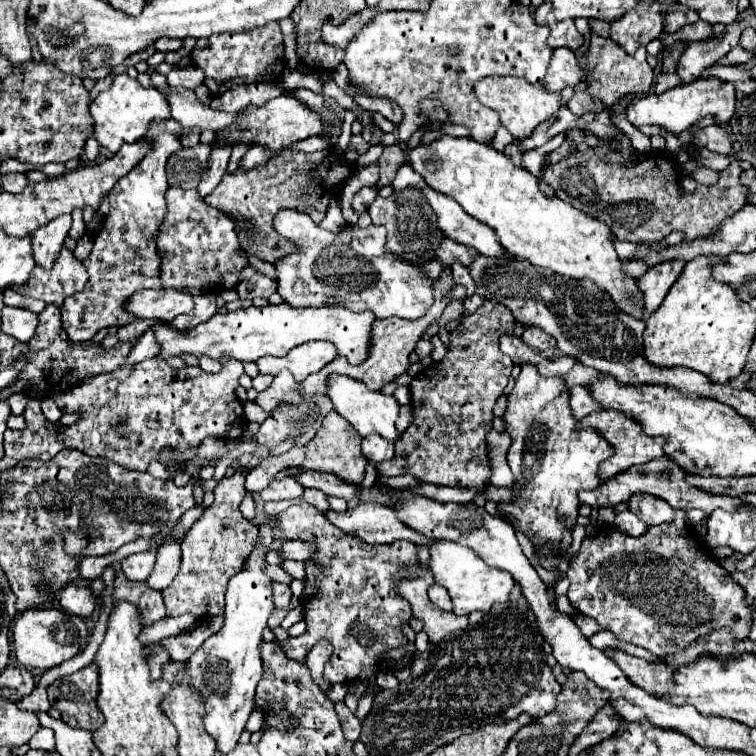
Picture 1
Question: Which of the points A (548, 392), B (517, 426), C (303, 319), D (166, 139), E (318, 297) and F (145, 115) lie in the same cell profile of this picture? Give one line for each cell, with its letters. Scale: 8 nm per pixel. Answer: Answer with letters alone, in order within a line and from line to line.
A B
C
D
E
F

